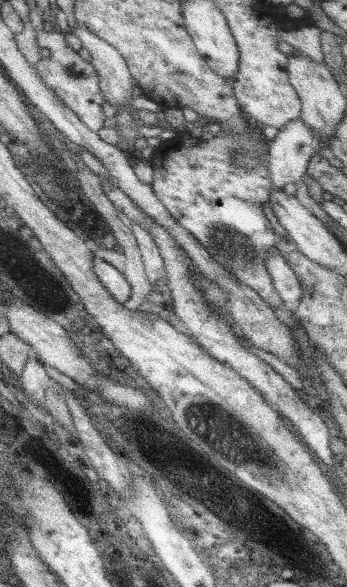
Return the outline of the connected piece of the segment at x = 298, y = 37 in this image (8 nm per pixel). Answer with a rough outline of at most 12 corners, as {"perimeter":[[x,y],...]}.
{"perimeter":[[303,26],[279,32],[281,41],[325,64],[321,29]]}

